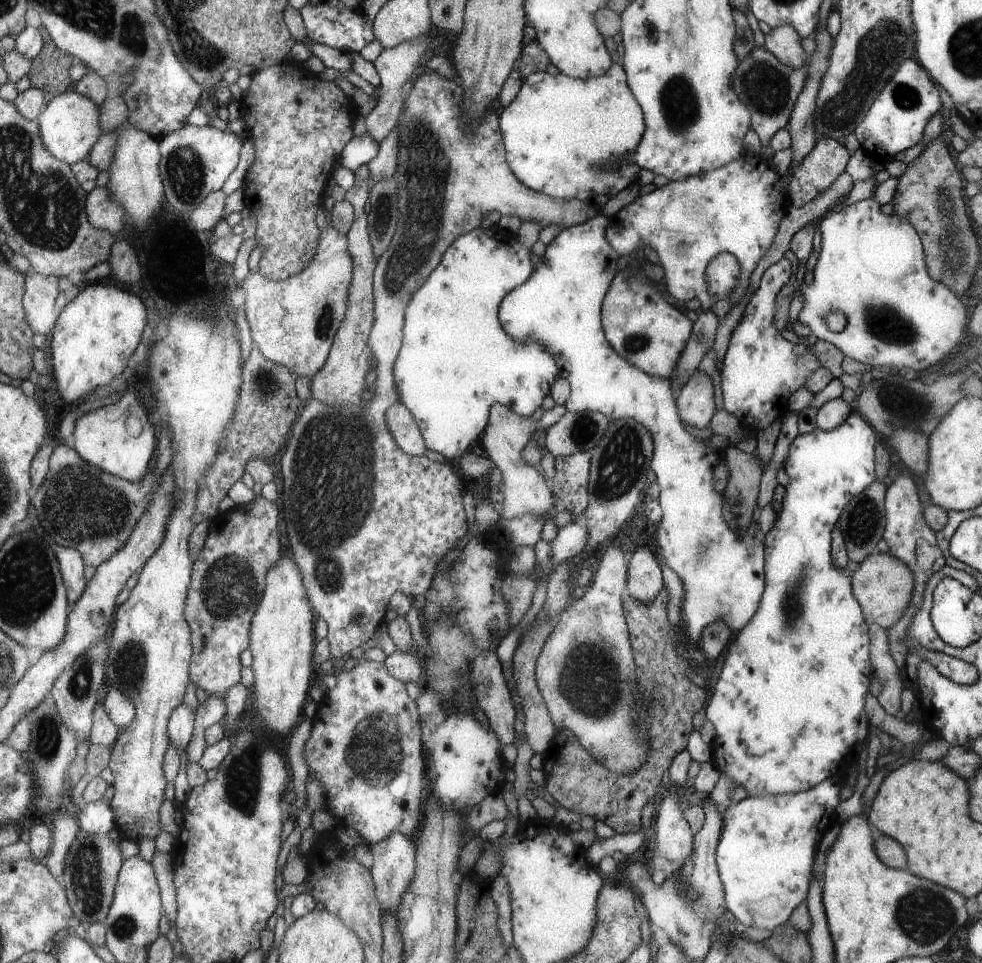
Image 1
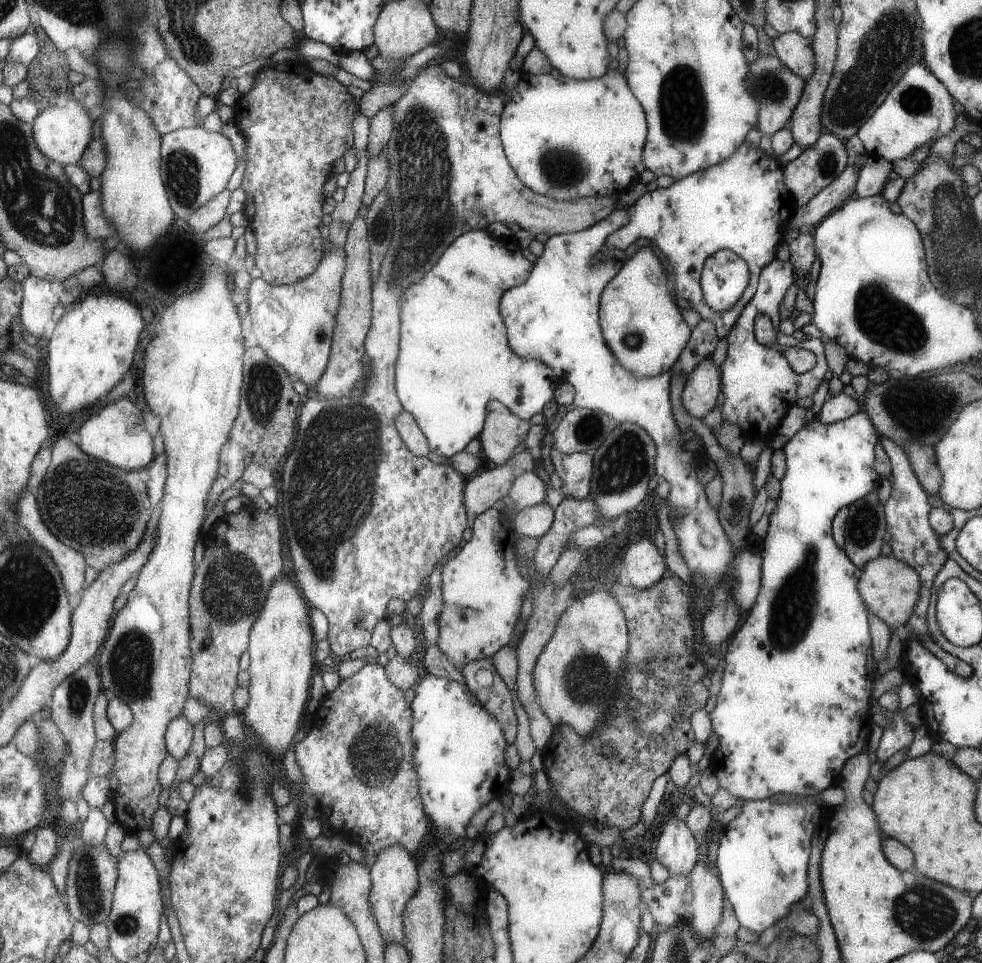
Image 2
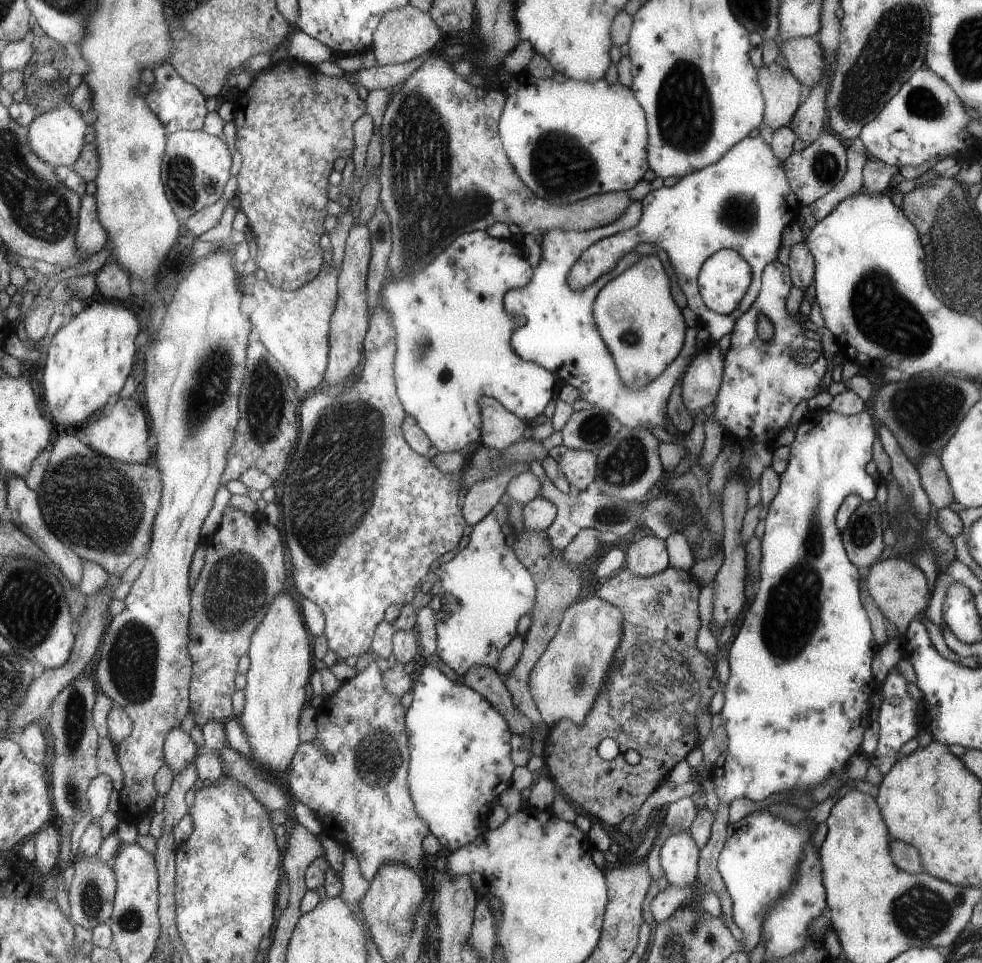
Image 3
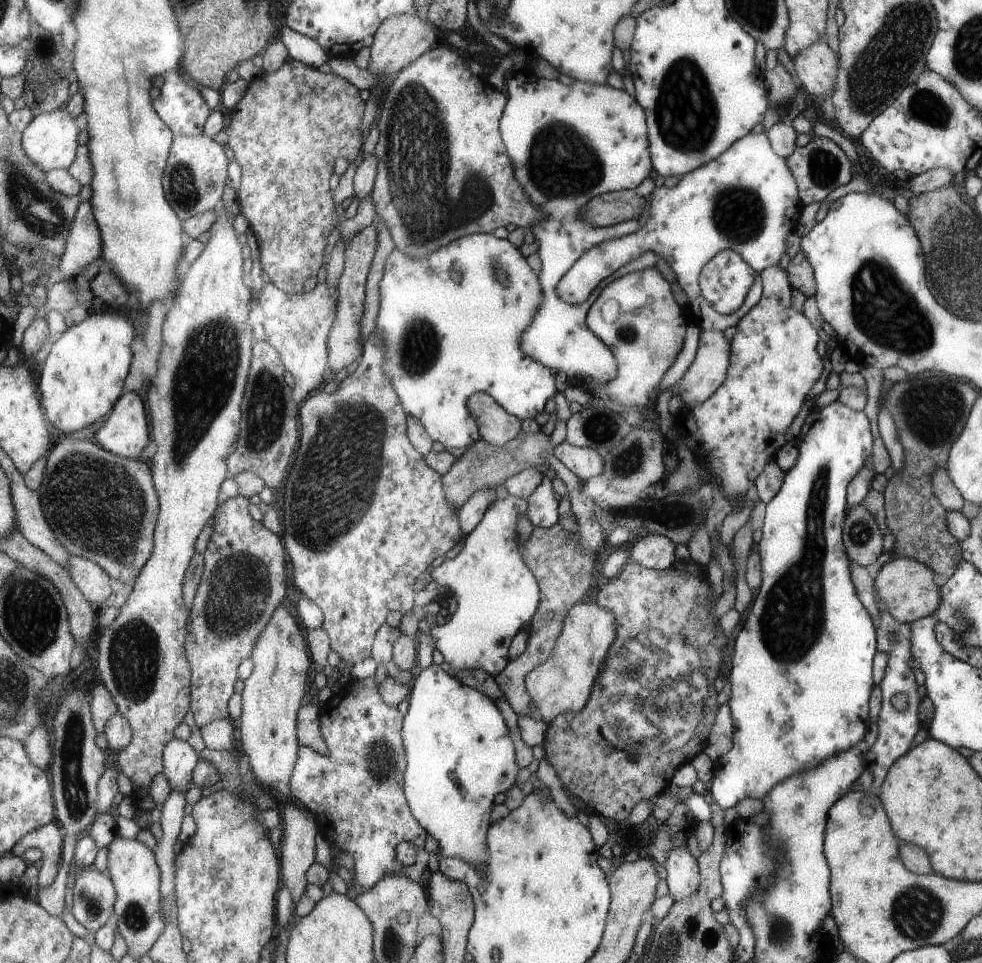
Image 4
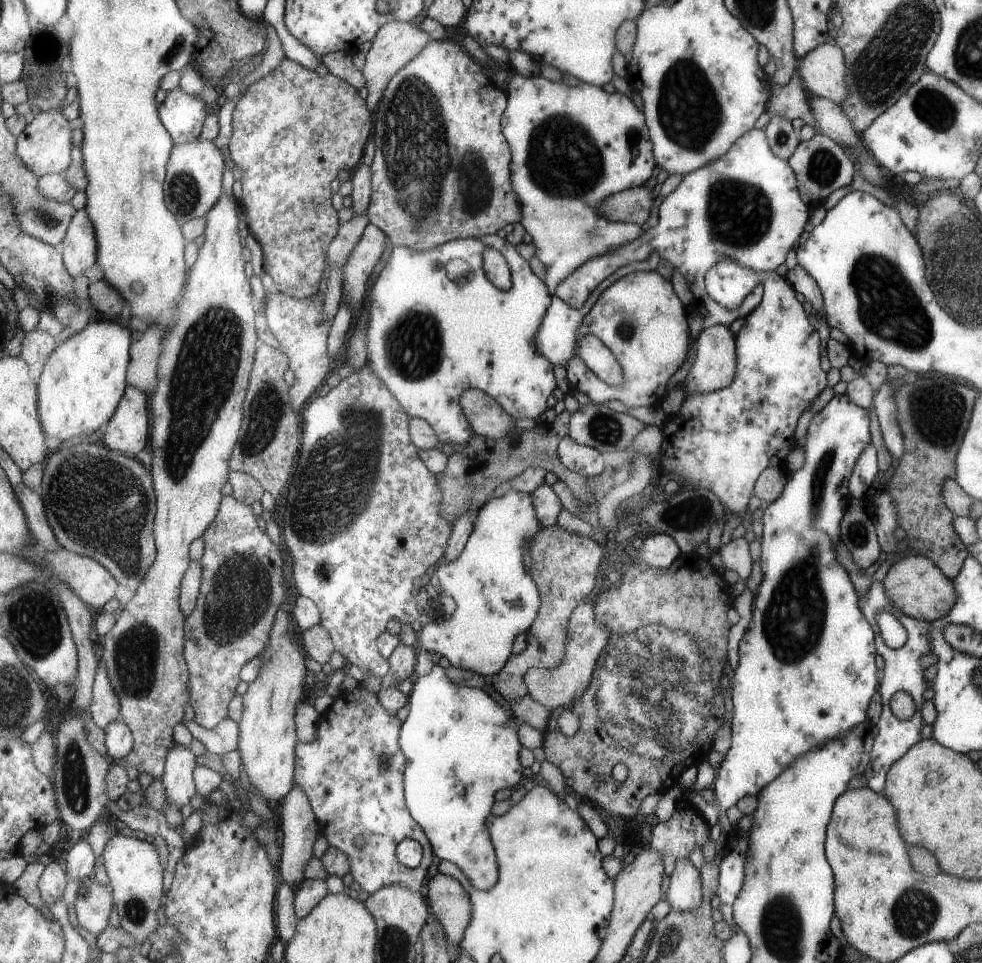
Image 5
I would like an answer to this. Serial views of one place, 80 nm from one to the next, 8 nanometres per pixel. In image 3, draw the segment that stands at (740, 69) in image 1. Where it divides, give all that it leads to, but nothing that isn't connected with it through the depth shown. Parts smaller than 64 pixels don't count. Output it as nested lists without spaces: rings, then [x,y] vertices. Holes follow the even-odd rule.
[[[774,62],[757,70],[758,85],[765,99],[763,123],[773,130],[787,125],[801,103],[804,86],[789,72]]]

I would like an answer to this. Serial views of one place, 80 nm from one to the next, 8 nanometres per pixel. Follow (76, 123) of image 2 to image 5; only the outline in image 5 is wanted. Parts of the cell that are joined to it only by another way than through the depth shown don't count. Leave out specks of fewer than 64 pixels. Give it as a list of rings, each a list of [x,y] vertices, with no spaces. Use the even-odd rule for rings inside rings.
[[[61,109],[45,111],[34,116],[18,135],[18,153],[23,162],[39,177],[61,174],[72,163],[71,128]]]

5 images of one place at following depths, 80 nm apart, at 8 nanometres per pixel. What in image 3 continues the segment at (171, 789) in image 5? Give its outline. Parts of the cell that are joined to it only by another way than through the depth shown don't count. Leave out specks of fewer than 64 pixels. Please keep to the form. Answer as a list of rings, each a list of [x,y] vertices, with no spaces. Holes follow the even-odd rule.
[[[175,727],[175,730],[170,730],[166,734],[162,751],[165,764],[170,767],[175,776],[194,762],[197,747],[189,734],[179,730],[179,727]]]

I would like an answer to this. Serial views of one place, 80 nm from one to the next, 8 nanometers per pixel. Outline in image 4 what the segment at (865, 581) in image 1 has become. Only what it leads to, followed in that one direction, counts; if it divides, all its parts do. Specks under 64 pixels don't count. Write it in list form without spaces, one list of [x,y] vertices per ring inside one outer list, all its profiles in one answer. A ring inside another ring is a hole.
[[[891,556],[874,576],[873,586],[877,600],[896,621],[910,623],[929,617],[940,604],[940,587],[933,583],[933,571],[912,558]]]

